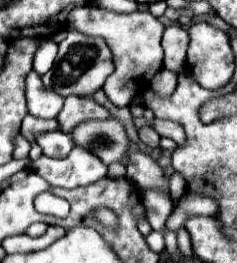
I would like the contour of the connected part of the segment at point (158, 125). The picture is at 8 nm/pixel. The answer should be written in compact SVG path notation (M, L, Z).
M155 118L152 122L153 128L161 137L167 137L175 140L178 146L185 143L185 131L178 123Z

